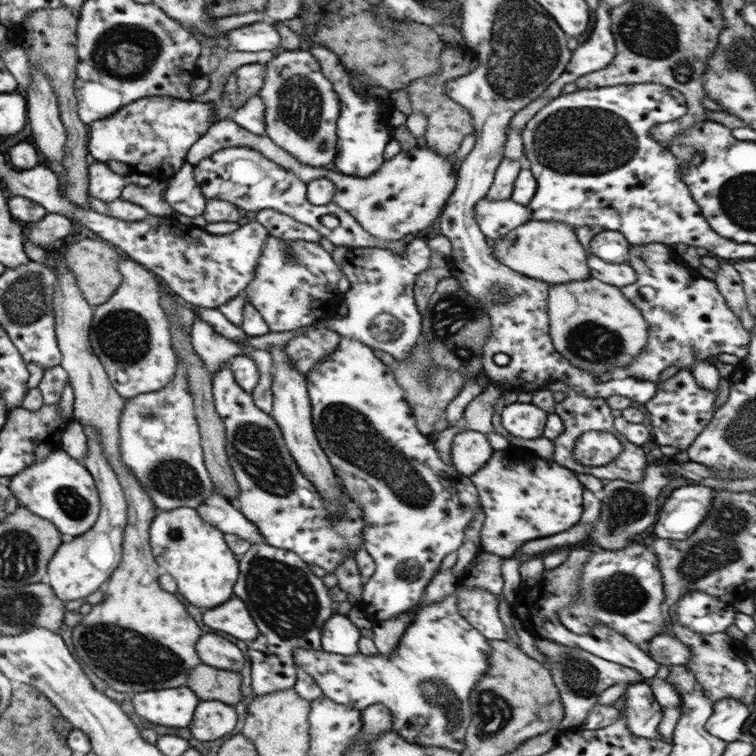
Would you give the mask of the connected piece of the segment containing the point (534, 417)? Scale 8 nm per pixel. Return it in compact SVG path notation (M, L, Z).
M512 403L501 413L501 423L511 436L532 440L542 436L548 414L532 403Z

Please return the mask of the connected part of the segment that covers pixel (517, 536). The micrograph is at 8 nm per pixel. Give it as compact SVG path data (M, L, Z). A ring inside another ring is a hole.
M509 444L508 448L505 450L495 451L488 459L488 462L470 477L470 480L475 484L476 490L478 491L480 508L485 511L485 519L480 531L481 549L484 550L485 554L488 554L489 556L498 555L501 557L513 556L515 550L521 544L534 539L543 539L544 537L549 537L564 532L564 530L568 530L568 528L572 528L572 526L580 520L582 510L584 510L584 508L582 508L582 484L578 482L578 478L576 478L575 474L576 471L570 470L565 466L560 466L553 460L542 459L536 456L533 452L524 452L511 444Z

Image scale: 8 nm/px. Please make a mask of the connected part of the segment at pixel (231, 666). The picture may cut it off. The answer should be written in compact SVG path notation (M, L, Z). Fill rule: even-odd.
M204 634L198 644L196 644L198 656L202 658L204 664L220 668L220 670L242 670L246 662L246 656L242 654L242 650L228 642L222 636L216 634Z

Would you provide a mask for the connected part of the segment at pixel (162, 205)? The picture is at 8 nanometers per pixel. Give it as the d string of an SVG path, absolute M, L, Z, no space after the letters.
M153 181L146 188L139 188L128 182L121 192L121 198L131 204L142 206L149 215L171 216L174 209L162 200L162 190L166 188L166 183L167 181Z

